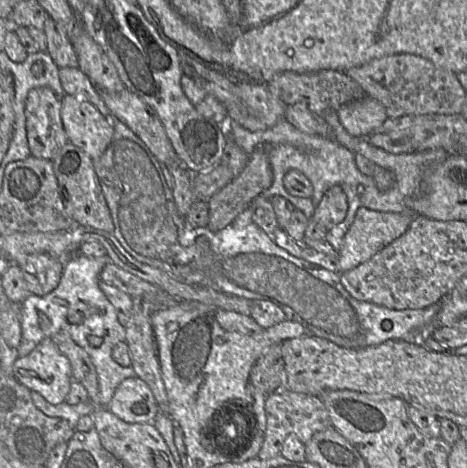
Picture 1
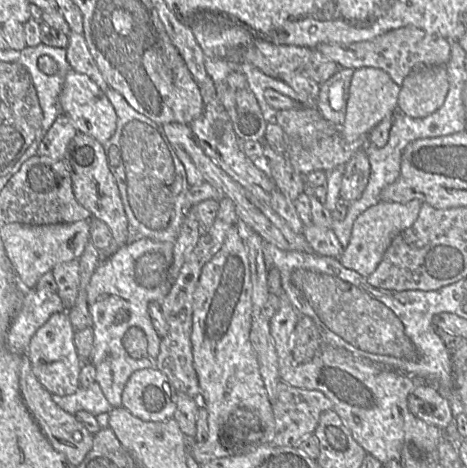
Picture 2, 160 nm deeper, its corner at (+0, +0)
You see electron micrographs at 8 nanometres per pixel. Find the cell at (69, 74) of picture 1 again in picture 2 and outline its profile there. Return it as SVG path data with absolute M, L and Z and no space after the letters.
M70 32L66 58L71 69L87 75L105 92L108 88L82 33Z

